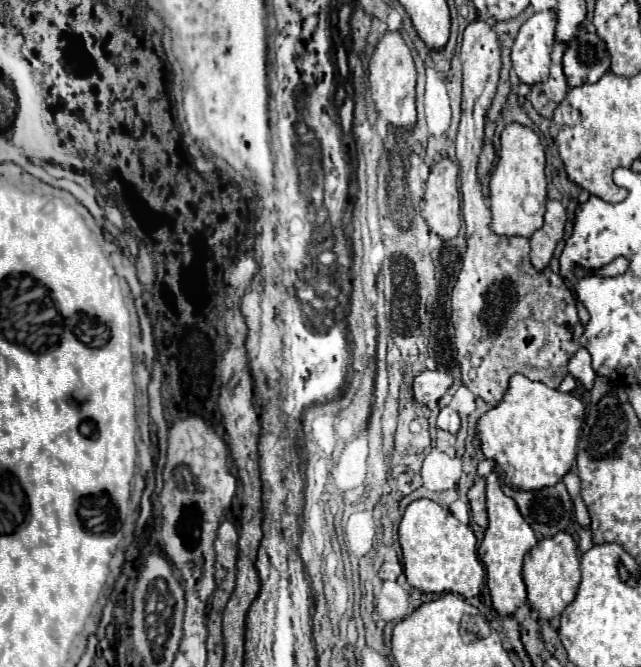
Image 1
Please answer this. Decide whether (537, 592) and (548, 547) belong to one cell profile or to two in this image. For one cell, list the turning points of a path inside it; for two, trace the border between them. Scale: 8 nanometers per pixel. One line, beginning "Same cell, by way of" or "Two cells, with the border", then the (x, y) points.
Same cell, by way of (531, 572)

